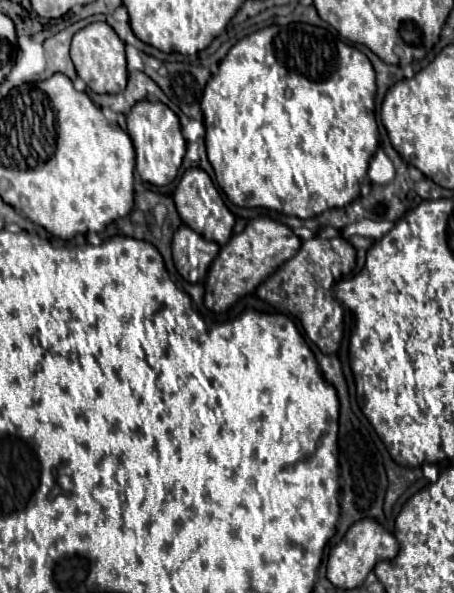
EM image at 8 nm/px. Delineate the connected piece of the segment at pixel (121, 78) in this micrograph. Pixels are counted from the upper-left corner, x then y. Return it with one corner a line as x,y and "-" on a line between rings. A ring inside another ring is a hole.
90,23
84,29
80,29
72,37
70,45
70,57
76,67
78,77
94,91
94,93
120,93
126,87
126,55
124,55
124,43
108,27
108,23

